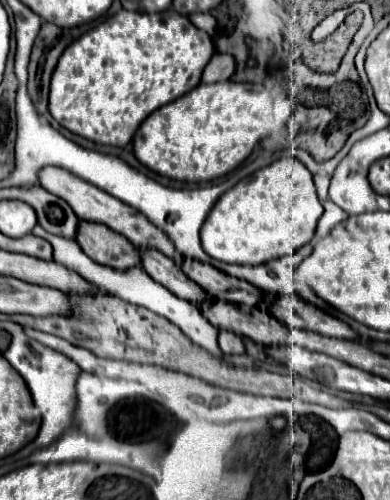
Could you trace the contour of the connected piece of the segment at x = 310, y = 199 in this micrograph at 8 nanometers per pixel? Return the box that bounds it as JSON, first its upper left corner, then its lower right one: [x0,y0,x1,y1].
[200,157,322,265]

